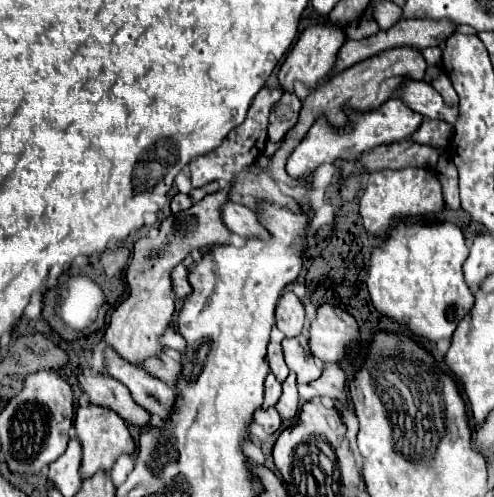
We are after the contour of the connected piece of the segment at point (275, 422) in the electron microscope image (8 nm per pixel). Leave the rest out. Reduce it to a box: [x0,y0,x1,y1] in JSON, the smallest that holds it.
[253,407,281,433]

